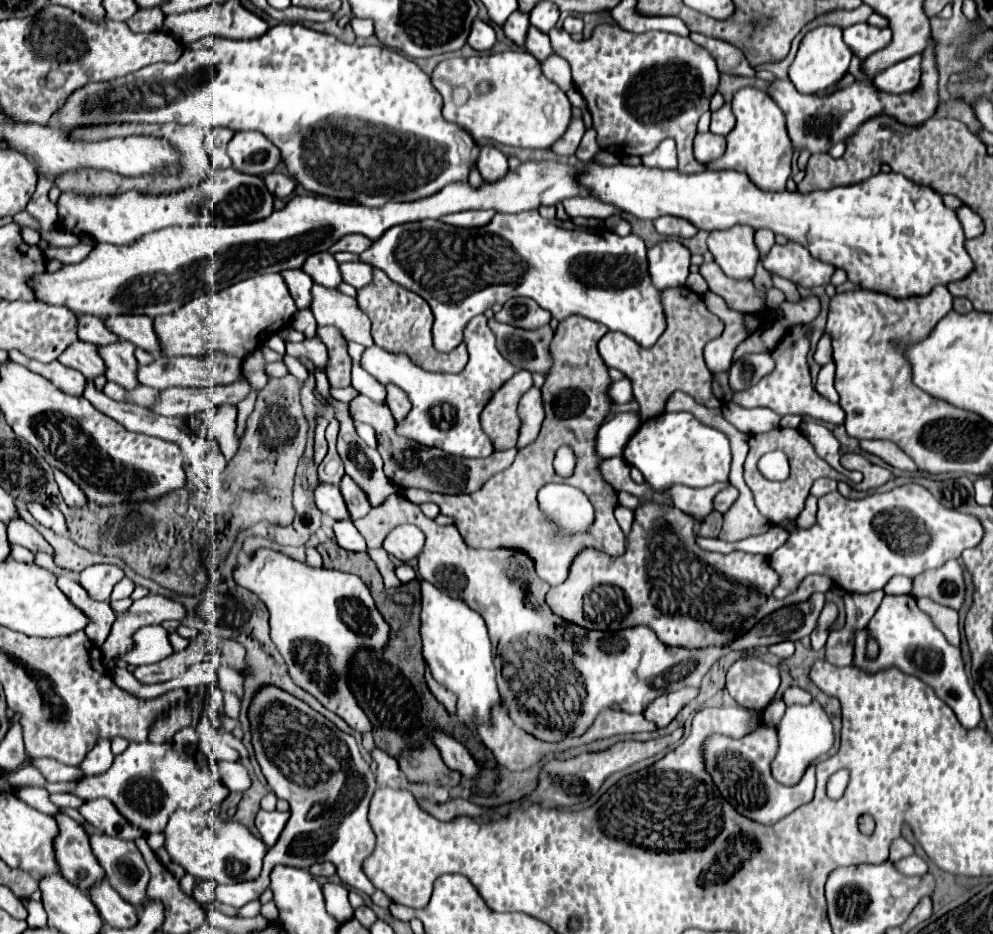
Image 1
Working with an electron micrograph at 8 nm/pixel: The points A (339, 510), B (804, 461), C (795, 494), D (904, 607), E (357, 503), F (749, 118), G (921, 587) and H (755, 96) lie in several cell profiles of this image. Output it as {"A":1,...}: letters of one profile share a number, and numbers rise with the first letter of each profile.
{"A":1,"B":2,"C":2,"D":3,"E":4,"F":5,"G":6,"H":5}

